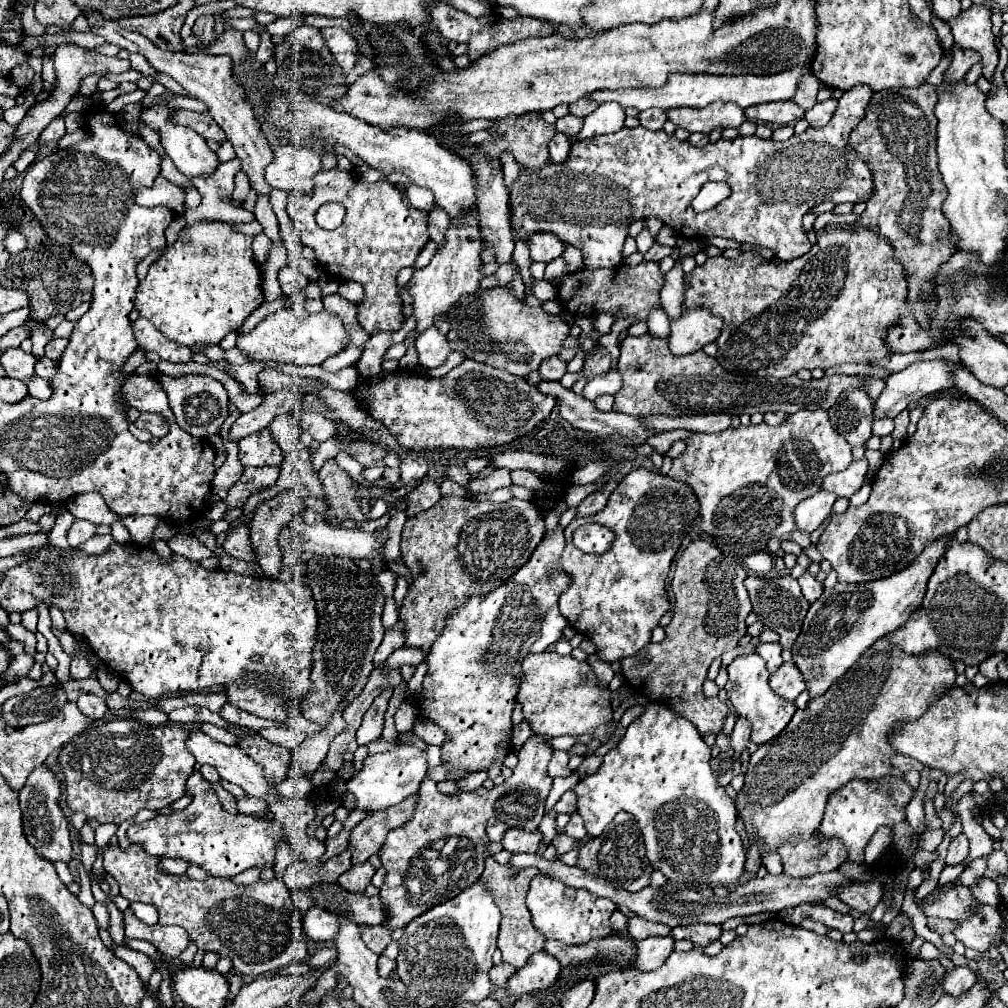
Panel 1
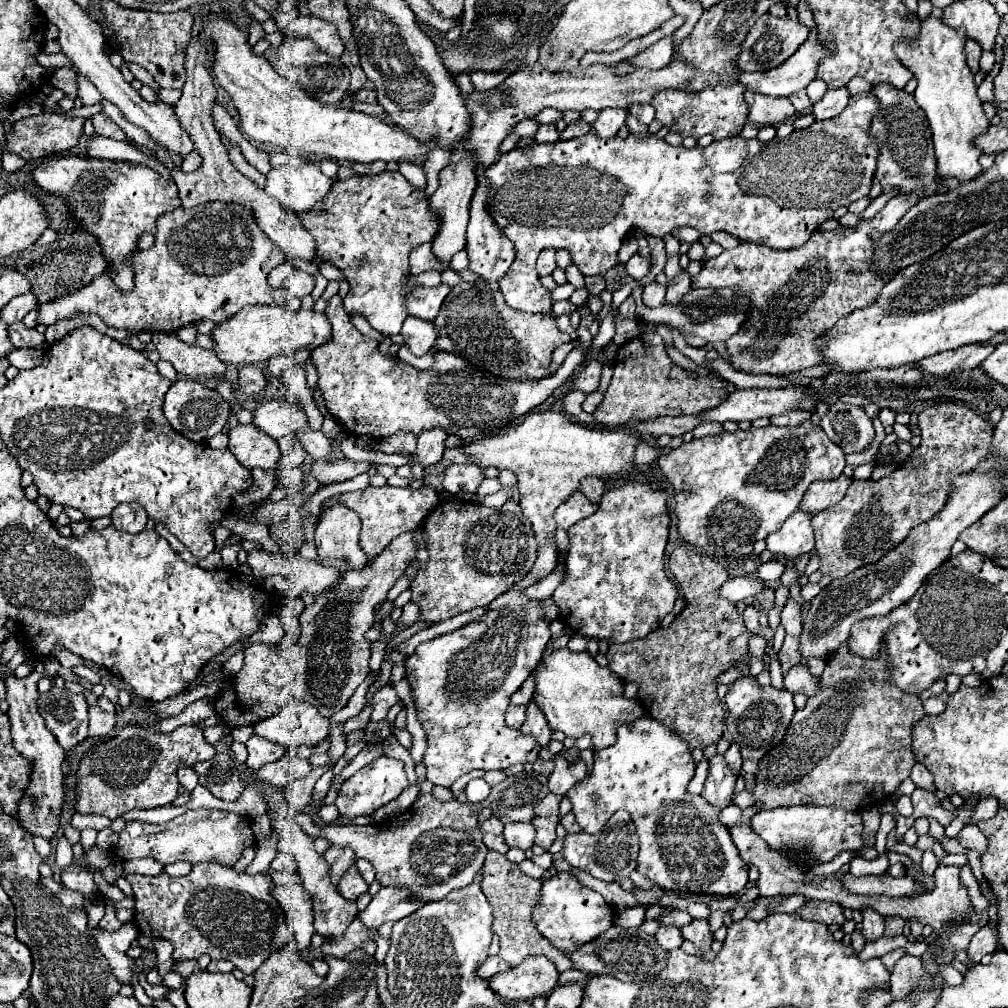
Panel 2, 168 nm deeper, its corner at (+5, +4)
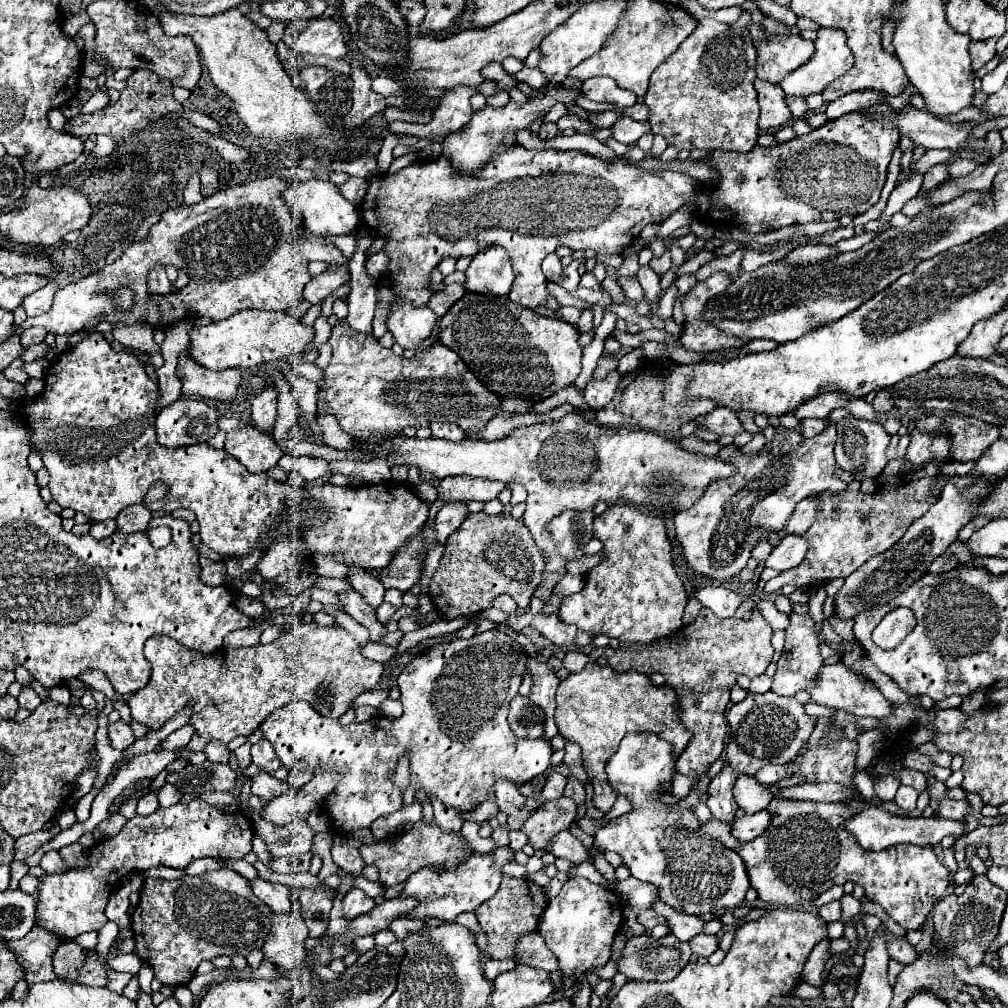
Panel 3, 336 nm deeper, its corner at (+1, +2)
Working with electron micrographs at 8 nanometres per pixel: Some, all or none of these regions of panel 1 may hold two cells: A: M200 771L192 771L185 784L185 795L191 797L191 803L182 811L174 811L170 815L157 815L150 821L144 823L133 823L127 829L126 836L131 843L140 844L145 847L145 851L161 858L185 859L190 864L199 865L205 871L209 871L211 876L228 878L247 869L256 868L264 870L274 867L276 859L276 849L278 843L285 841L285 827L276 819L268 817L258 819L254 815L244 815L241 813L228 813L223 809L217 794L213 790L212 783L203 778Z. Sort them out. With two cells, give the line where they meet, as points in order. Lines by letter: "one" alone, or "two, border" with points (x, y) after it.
A: one

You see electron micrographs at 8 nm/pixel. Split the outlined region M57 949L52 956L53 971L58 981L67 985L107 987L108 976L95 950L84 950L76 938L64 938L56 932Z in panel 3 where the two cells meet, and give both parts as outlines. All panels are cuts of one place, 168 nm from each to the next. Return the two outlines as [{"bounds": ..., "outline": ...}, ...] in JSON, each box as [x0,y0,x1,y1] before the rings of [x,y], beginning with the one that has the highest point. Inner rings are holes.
[{"bounds":[52,932,87,985],"outline":[[[56,932],[52,933],[57,939],[57,949],[52,956],[53,971],[58,981],[67,985],[79,985],[77,982],[78,973],[81,972],[82,963],[87,956],[81,944],[76,938],[64,938]]]},{"bounds":[77,950,108,987],"outline":[[[95,950],[87,951],[87,956],[85,956],[81,966],[81,972],[77,976],[77,982],[81,985],[107,987],[108,981],[105,968],[97,958]]]}]

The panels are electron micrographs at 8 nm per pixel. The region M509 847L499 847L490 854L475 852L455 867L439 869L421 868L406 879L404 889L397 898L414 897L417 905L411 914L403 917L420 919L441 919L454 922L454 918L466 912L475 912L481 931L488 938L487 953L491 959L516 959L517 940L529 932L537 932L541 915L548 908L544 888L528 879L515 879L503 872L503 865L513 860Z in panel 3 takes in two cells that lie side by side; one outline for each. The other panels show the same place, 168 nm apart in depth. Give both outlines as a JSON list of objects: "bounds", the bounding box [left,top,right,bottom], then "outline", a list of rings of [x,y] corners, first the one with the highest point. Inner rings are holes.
[{"bounds":[397,847,513,922],"outline":[[[499,847],[486,855],[475,852],[469,859],[448,870],[434,866],[421,868],[406,879],[404,889],[397,896],[400,899],[414,897],[417,902],[415,910],[403,917],[424,922],[428,918],[454,922],[454,918],[462,913],[475,912],[484,901],[498,891],[504,874],[503,865],[513,860],[512,854],[509,847]]]},{"bounds":[475,873,548,959],"outline":[[[505,873],[498,891],[490,899],[484,901],[475,911],[481,931],[488,938],[487,953],[491,959],[516,959],[517,940],[529,932],[537,932],[541,915],[548,908],[544,888],[528,879],[515,879]]]}]

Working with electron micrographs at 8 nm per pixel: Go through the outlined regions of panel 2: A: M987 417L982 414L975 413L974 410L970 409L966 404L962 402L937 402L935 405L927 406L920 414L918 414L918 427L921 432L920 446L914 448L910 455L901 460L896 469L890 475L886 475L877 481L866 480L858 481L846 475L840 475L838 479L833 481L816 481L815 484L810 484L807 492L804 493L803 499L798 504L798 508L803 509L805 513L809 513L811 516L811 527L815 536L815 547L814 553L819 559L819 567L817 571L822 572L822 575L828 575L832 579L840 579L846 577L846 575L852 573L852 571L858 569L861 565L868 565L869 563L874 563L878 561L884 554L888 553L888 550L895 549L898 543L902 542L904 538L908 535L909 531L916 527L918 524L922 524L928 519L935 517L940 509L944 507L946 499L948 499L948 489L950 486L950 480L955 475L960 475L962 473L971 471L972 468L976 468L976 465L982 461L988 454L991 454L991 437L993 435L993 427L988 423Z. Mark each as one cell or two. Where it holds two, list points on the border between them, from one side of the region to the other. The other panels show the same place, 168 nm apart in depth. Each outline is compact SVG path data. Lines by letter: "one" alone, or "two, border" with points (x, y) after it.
A: two, border (852, 479), (843, 497), (838, 502), (811, 516)

